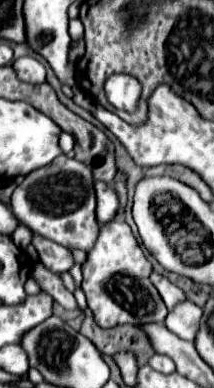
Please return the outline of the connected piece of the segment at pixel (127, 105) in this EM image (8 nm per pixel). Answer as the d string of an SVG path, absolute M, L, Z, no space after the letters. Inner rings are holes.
M114 73L106 79L104 91L108 101L126 113L134 113L138 109L138 101L142 95L142 85L134 75L126 73Z

